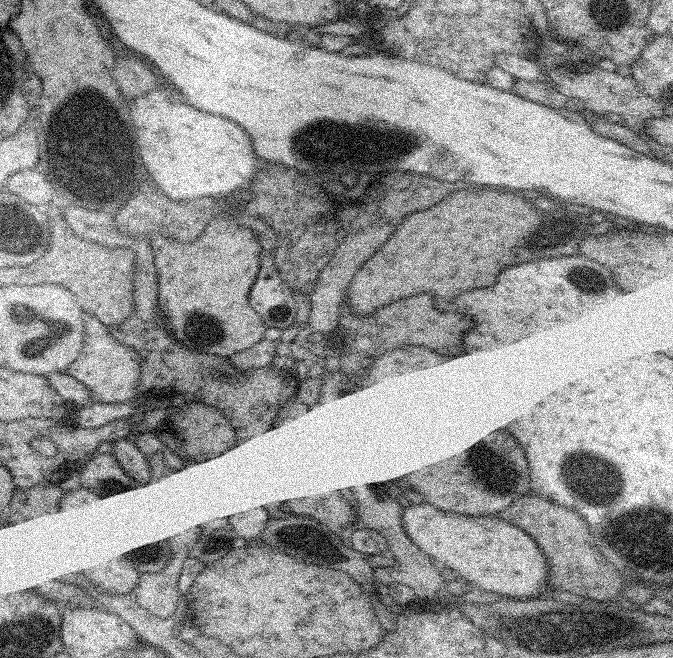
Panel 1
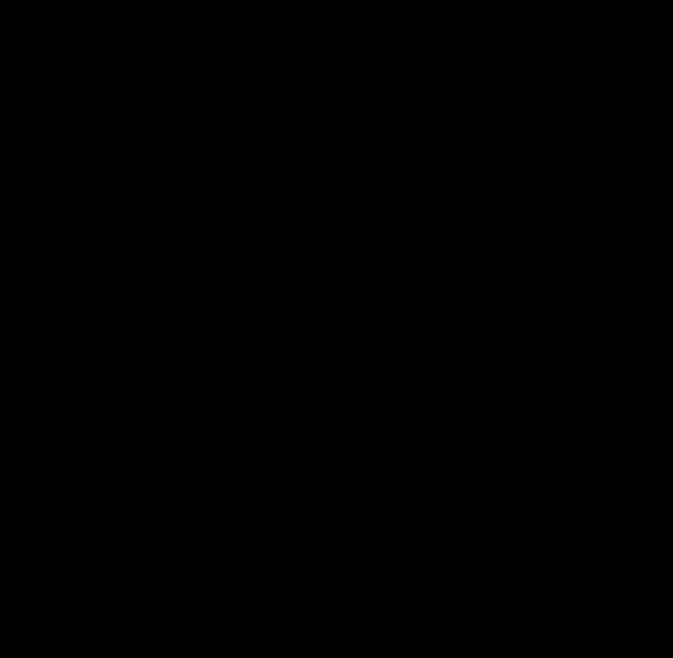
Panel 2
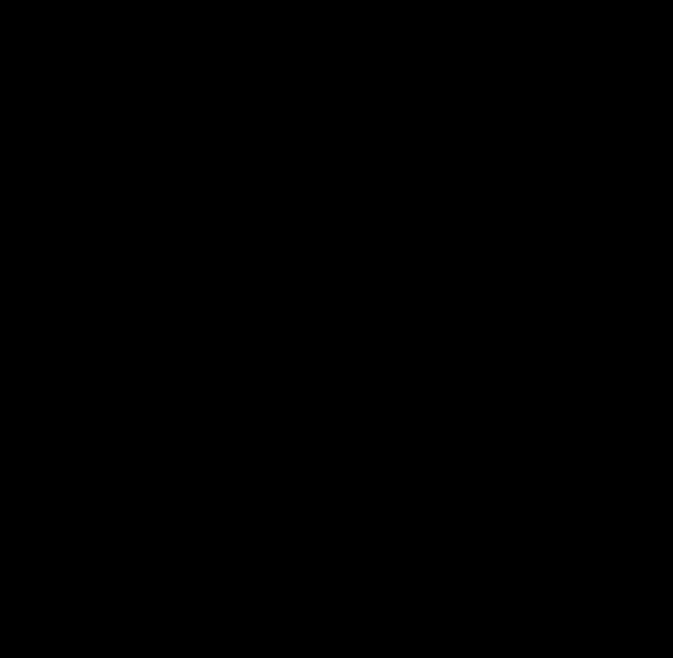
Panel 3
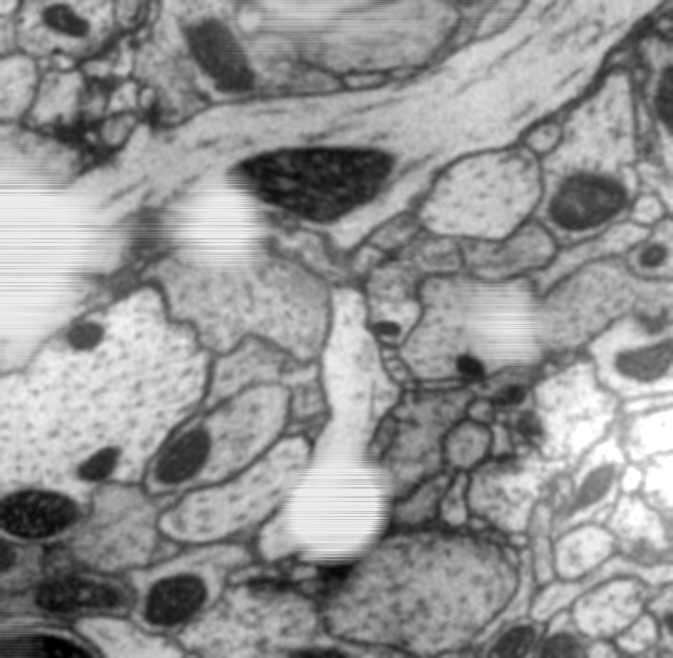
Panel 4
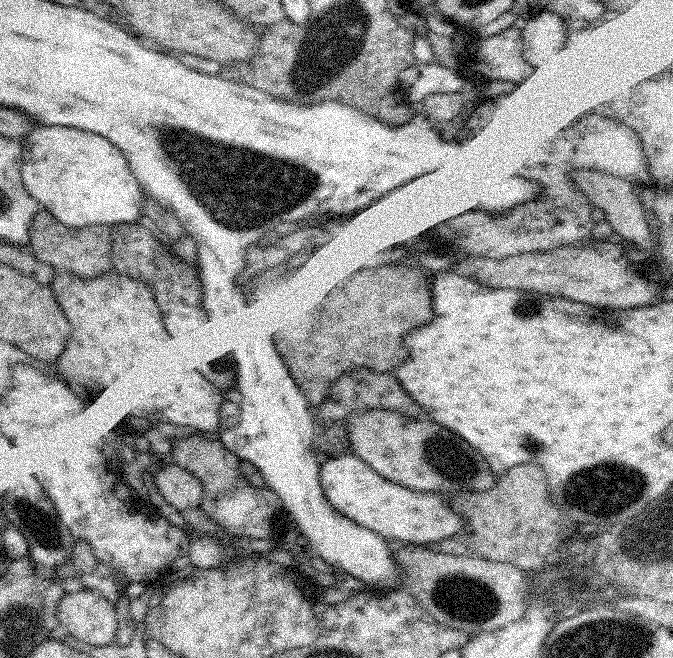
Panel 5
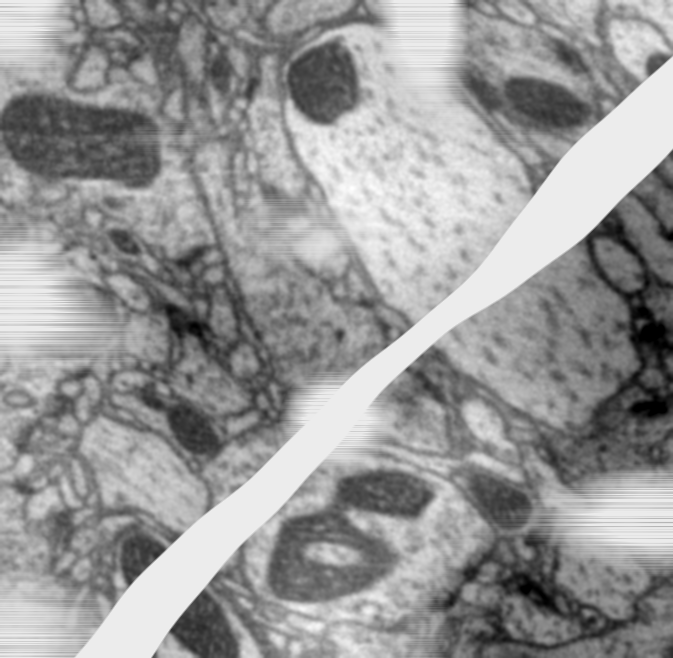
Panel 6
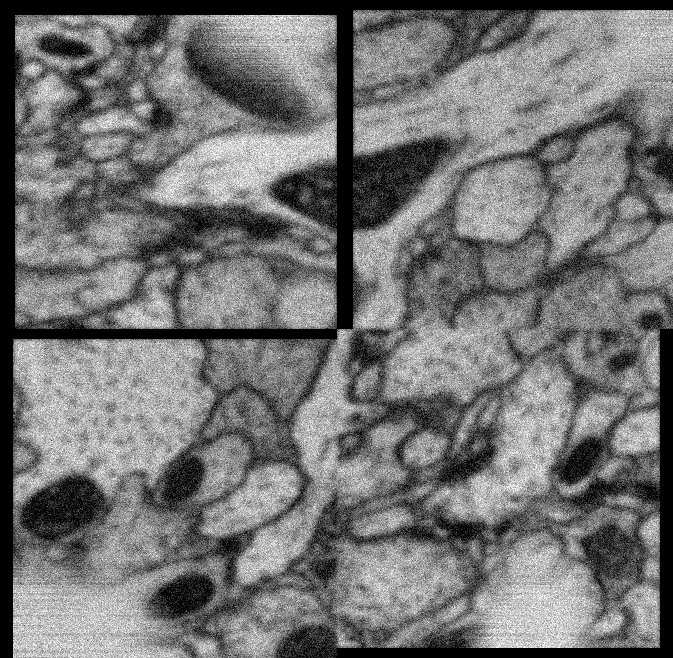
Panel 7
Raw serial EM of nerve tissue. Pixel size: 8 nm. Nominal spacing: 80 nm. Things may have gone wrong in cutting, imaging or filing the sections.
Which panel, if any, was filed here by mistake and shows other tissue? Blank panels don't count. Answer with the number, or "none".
6

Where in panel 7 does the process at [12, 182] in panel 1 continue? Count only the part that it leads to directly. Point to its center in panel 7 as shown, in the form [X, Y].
[629, 206]

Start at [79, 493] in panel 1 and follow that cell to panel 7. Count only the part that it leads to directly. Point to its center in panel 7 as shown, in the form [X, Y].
[532, 554]

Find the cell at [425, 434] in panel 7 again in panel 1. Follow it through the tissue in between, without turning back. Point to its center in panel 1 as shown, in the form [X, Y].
[198, 432]

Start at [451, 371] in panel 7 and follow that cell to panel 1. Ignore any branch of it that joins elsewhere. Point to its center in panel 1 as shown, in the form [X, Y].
[205, 285]

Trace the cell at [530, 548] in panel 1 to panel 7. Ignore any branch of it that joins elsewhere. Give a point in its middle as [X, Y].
[270, 487]

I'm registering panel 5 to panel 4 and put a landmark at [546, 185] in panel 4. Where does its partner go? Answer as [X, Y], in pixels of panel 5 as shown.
[19, 170]

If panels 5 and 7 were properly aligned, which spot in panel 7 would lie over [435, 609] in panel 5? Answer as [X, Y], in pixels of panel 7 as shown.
[218, 599]

